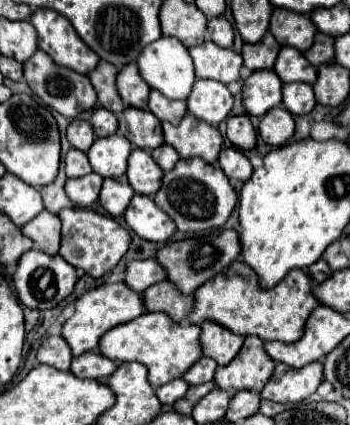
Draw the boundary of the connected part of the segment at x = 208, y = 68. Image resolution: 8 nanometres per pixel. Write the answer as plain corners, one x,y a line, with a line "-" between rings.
205,41
197,47
191,47
189,53
193,57
197,77
215,79
225,85
239,79
243,59
233,49
223,49
213,41

